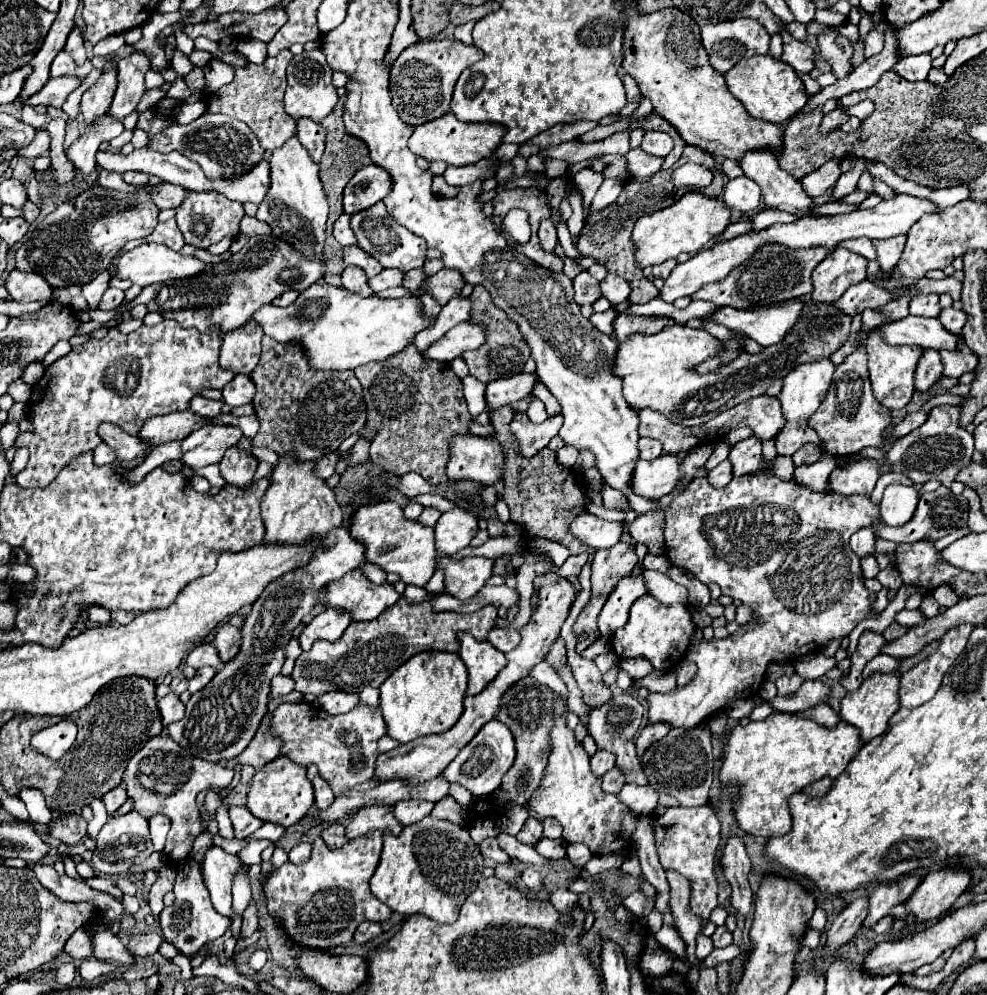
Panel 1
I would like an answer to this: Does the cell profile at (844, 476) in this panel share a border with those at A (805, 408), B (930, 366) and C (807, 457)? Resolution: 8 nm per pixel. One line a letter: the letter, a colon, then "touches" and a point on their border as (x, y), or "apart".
A: apart
B: apart
C: apart

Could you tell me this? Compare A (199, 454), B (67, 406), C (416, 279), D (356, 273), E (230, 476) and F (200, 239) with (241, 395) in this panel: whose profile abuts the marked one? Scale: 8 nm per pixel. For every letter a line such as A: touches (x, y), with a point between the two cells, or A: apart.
A: apart
B: touches (229, 382)
C: apart
D: apart
E: apart
F: apart

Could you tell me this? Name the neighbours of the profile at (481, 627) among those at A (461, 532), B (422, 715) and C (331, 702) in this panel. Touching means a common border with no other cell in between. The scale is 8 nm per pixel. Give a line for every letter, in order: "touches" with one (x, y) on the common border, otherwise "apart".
A: apart
B: touches (416, 655)
C: touches (338, 690)

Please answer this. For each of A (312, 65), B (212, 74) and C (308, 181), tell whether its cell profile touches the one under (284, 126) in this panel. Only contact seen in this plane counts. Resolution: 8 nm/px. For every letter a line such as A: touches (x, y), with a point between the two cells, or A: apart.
A: touches (284, 91)
B: touches (224, 85)
C: touches (284, 143)

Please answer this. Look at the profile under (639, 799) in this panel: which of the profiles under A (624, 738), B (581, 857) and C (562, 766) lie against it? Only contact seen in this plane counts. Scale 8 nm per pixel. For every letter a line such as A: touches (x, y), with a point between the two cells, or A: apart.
A: touches (636, 784)
B: apart
C: touches (625, 805)

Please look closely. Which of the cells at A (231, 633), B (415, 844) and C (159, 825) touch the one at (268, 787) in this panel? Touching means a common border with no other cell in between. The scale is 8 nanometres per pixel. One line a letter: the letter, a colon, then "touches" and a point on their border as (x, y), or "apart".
A: apart
B: apart
C: apart

